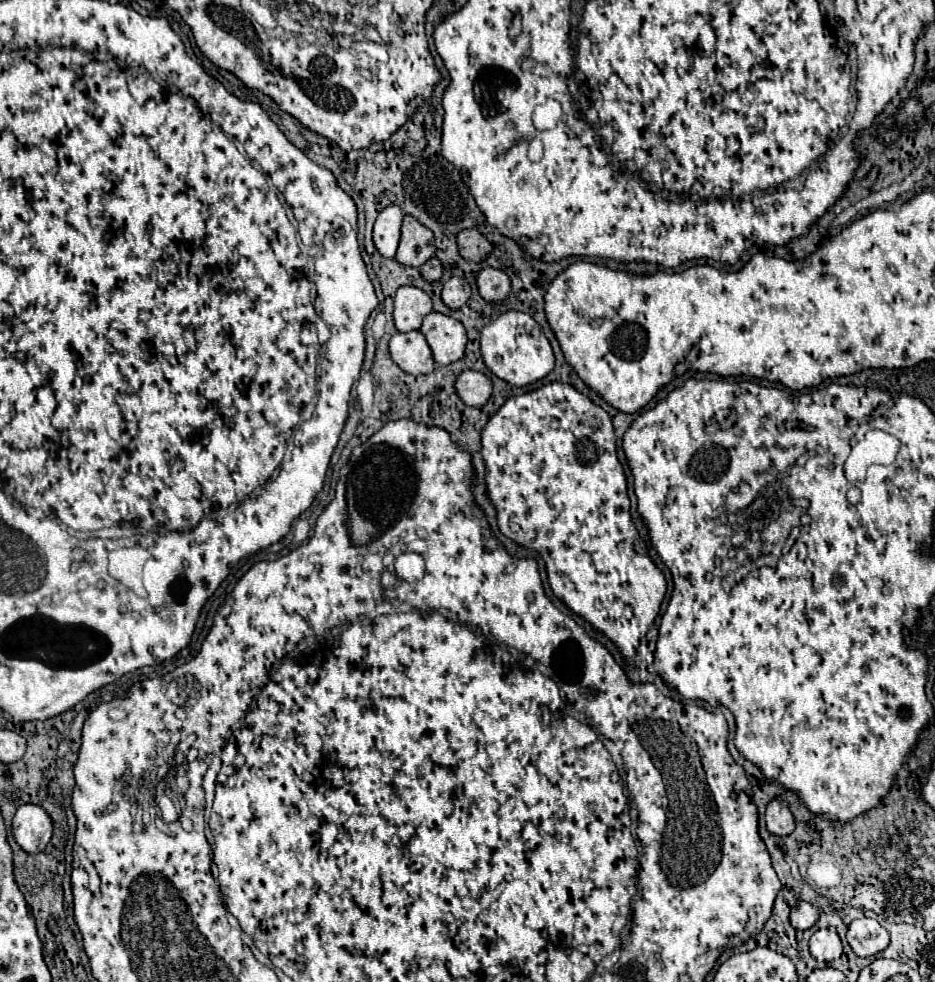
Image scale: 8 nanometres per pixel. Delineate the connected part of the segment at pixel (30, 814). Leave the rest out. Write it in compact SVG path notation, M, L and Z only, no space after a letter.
M24 804L16 810L12 820L14 840L26 854L44 852L52 838L52 820L42 806Z

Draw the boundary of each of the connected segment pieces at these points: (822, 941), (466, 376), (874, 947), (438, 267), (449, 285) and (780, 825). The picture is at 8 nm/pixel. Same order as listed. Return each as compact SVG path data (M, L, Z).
M820 928L810 936L810 954L818 962L832 962L842 956L842 942L834 930Z
M464 370L454 382L458 398L468 406L484 406L492 394L492 382L476 370Z
M858 918L858 920L850 922L848 932L846 932L846 940L856 956L866 958L866 956L880 954L888 946L890 934L878 924L878 920Z
M434 256L432 260L428 260L424 266L420 266L420 274L426 282L436 282L442 278L442 264L440 260Z
M452 278L442 288L442 302L450 310L460 310L470 300L470 284L460 278Z
M780 798L772 800L766 808L766 828L774 836L788 836L794 832L794 816Z

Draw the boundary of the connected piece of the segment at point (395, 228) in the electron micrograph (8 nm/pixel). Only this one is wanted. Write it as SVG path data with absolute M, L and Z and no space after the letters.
M398 206L384 208L374 224L374 244L384 258L394 258L398 240L400 240L400 224L404 212Z

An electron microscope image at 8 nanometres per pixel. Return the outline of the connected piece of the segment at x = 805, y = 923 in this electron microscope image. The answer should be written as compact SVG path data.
M798 902L796 908L790 912L790 924L796 930L808 930L818 922L818 910L810 902Z

